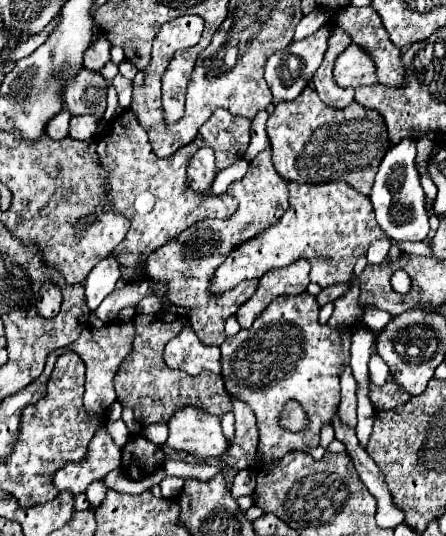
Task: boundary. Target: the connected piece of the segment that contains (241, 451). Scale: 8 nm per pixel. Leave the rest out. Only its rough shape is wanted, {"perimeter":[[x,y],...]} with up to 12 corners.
{"perimeter":[[234,399],[236,439],[224,459],[246,469],[256,459],[258,427],[252,409]]}

